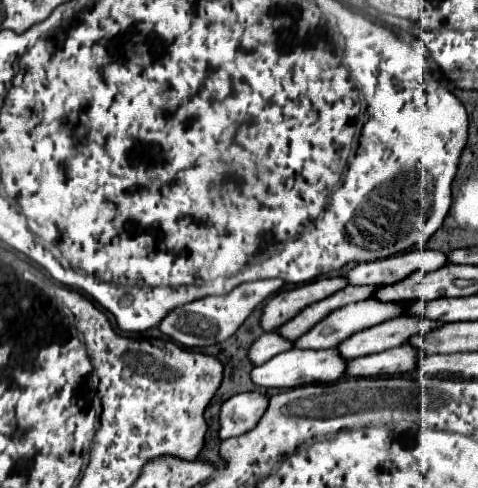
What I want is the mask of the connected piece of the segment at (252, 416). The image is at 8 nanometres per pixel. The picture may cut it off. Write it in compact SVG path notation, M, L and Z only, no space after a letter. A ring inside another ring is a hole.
M258 391L230 397L220 411L220 423L222 423L220 439L248 433L248 429L256 427L256 423L260 421L266 409L268 409L268 397Z

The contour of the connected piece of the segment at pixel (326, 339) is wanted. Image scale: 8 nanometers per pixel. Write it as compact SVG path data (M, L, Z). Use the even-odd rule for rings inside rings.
M380 299L352 303L330 313L324 321L320 321L294 343L298 349L330 349L356 331L364 331L376 323L400 317L404 307L408 307L408 303L380 303Z

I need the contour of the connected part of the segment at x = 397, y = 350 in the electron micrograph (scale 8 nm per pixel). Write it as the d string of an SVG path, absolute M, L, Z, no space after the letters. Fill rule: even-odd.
M394 347L376 355L366 355L366 357L358 357L358 359L350 359L348 361L348 371L346 375L350 377L380 377L380 375L400 375L400 373L408 373L416 369L416 363L420 363L420 355L418 351L412 351L412 347Z

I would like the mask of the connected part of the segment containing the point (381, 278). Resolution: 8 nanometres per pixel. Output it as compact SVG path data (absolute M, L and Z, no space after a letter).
M414 249L394 257L360 263L348 271L346 277L350 285L392 285L416 271L430 273L444 265L448 265L446 253L432 249Z

